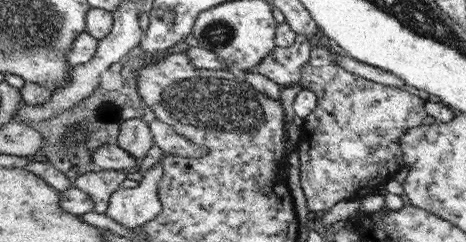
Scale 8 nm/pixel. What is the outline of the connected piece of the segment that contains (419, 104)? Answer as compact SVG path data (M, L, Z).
M314 43L310 60L302 65L299 81L306 89L317 95L317 106L304 118L302 136L296 144L299 150L300 183L307 201L307 209L314 212L330 210L342 199L356 195L378 194L381 187L402 167L403 150L401 140L409 130L420 125L434 125L438 119L426 110L426 100L410 94L405 89L393 89L389 85L374 83L343 69L336 61L336 54L329 47Z

